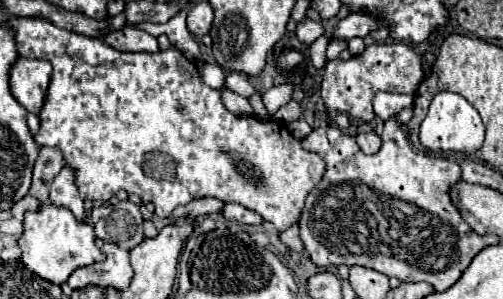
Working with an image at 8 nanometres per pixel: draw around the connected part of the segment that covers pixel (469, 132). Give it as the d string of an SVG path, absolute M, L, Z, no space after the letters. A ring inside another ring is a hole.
M437 93L429 105L429 113L421 123L419 141L429 151L461 151L461 153L475 153L481 149L485 137L485 127L481 123L481 117L469 101L457 93Z

